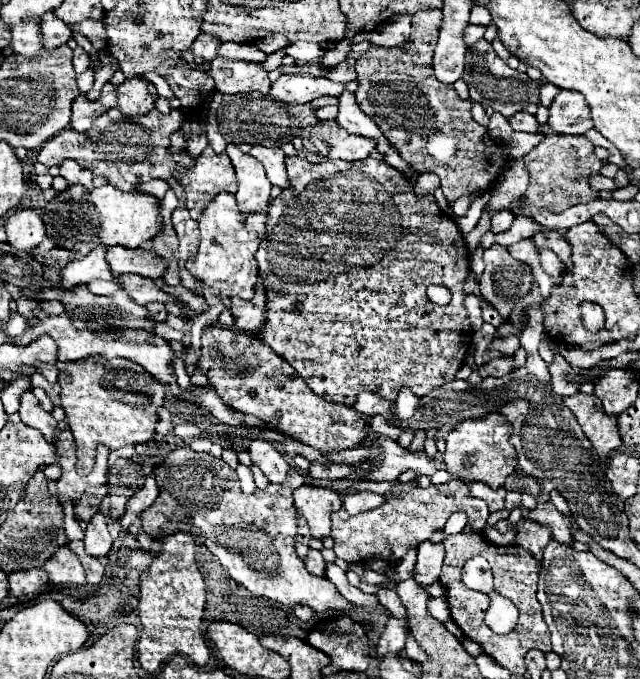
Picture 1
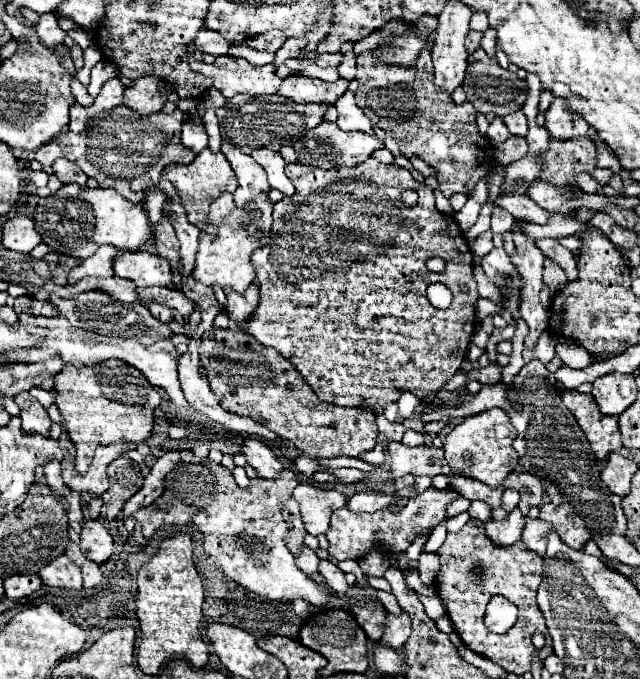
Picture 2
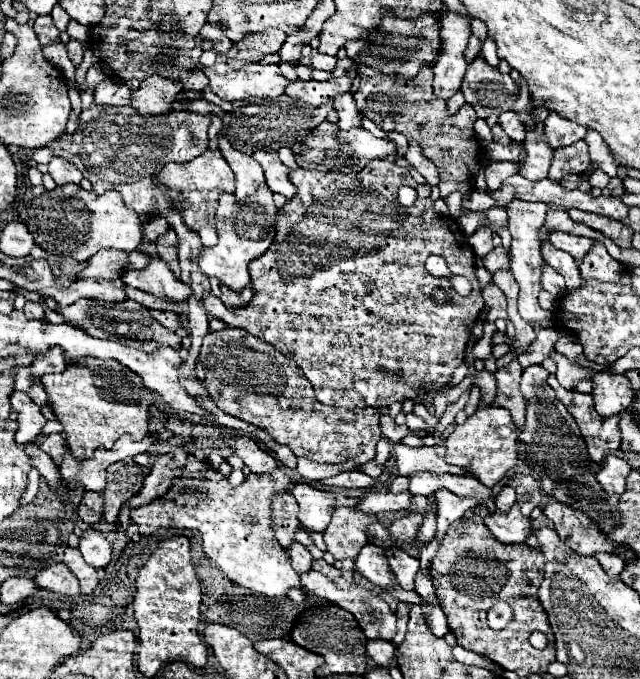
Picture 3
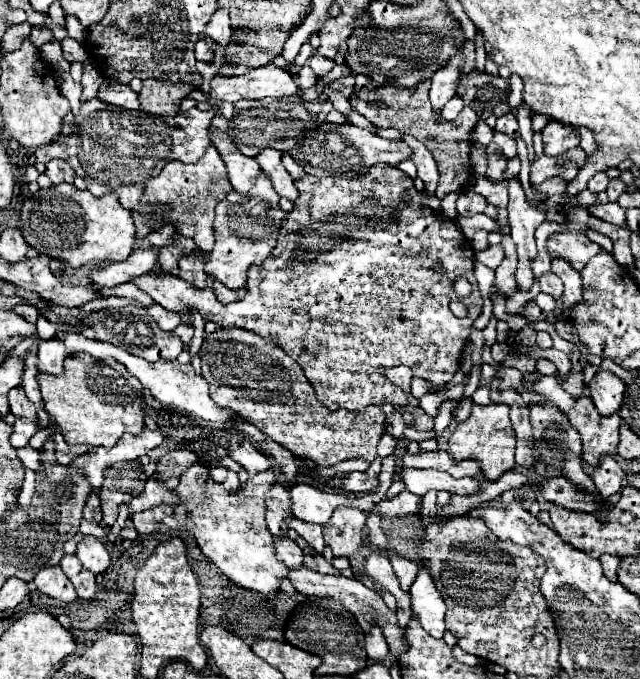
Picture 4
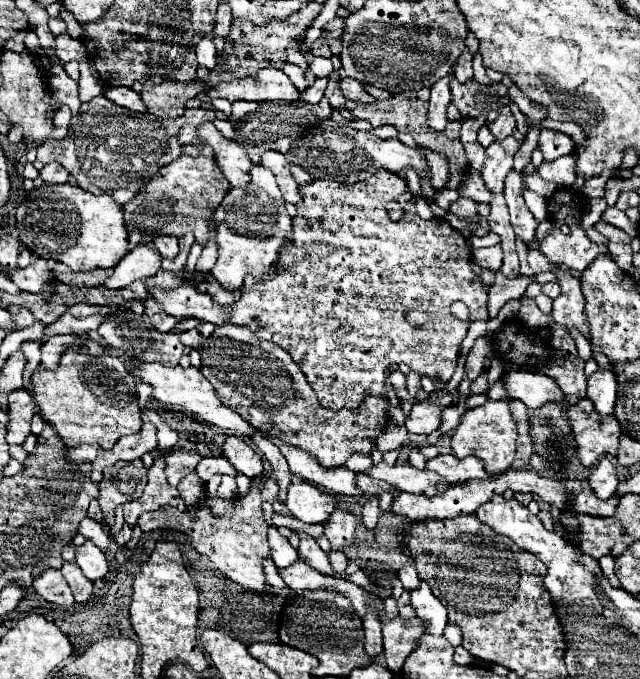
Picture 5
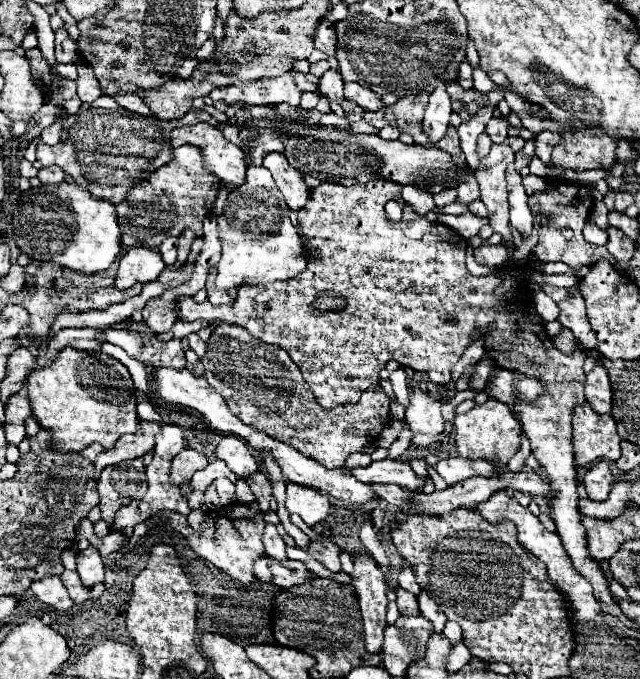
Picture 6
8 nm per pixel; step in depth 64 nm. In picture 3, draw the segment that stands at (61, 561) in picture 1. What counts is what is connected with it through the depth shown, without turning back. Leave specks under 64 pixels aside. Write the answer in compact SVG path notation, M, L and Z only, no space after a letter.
M52 564L48 568L42 568L36 574L34 582L38 588L56 592L60 596L78 596L80 594L80 590L76 588L76 576L72 576L68 572L68 568L64 568L64 564Z

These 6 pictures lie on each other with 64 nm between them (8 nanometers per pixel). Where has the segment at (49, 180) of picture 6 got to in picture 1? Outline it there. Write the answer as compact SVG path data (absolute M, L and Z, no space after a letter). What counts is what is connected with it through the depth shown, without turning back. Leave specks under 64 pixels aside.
M64 160L60 164L60 176L64 180L68 180L68 184L82 184L84 188L94 188L92 186L94 176L90 172L86 172L82 166L78 166L76 162L72 162L72 160Z

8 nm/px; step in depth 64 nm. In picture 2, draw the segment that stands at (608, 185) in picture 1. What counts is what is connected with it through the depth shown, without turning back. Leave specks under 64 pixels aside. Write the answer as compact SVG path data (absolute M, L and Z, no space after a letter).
M580 174L576 180L572 180L572 184L582 188L584 192L596 192L600 188L600 184L590 174Z

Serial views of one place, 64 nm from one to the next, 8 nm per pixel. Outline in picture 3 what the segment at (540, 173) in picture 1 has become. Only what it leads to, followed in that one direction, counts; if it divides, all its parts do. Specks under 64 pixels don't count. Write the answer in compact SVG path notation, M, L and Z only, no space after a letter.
M580 140L568 148L558 148L554 152L554 160L552 160L548 178L554 182L560 182L566 174L584 172L588 166L590 166L588 146L586 146L586 142Z

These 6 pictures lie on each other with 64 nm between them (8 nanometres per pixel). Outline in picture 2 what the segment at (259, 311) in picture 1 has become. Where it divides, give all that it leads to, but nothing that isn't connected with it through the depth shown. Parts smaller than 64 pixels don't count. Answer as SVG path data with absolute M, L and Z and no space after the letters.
M250 284L250 298L246 298L244 294L238 294L232 288L224 288L224 294L226 294L226 312L230 320L234 320L236 324L240 324L240 320L246 320L248 314L252 314L252 308L256 308L258 304L256 284Z

